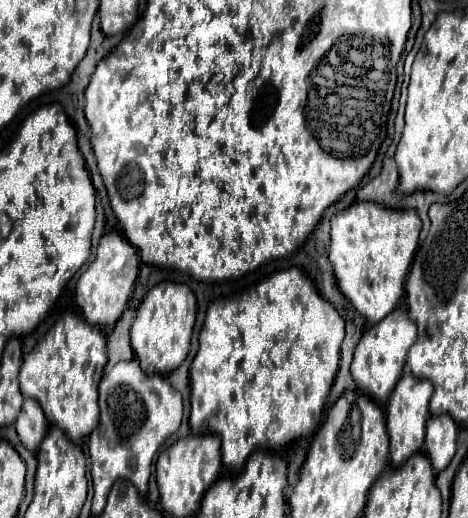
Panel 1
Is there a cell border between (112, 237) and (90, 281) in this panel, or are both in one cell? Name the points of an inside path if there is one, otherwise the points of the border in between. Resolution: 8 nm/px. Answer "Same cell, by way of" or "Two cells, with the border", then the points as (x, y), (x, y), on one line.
Same cell, by way of (104, 259)

